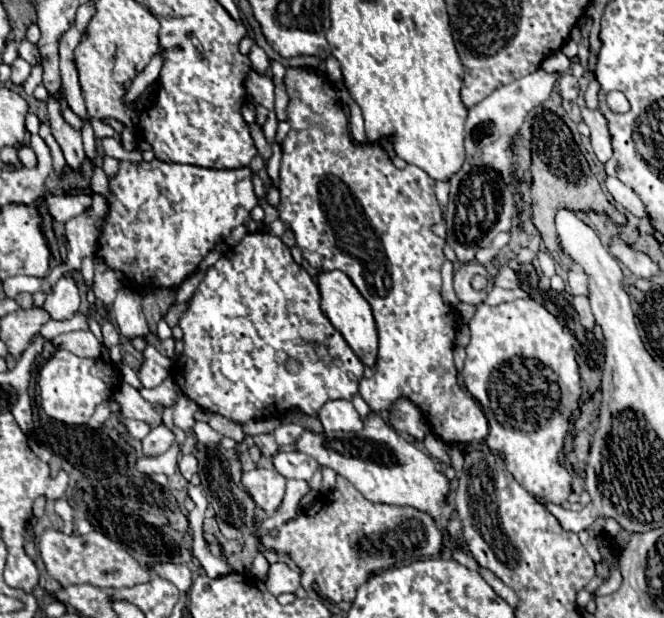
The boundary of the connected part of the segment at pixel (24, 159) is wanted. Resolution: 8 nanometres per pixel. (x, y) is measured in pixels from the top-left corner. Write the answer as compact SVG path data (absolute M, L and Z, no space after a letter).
M20 146L18 148L18 156L20 156L20 162L26 166L26 168L34 168L36 166L36 154L30 146Z

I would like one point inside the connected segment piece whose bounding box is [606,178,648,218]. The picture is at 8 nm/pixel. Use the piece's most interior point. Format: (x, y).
(626, 196)

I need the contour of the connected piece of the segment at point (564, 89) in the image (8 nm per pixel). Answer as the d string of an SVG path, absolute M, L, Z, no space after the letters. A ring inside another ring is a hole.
M564 72L558 80L560 84L560 96L566 102L574 102L580 94L580 86L578 86L578 78L574 78L570 72Z

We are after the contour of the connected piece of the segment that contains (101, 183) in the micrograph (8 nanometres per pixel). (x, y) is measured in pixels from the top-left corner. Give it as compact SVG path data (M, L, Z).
M93 165L93 174L91 176L90 184L94 193L104 197L110 196L108 178L100 166Z

